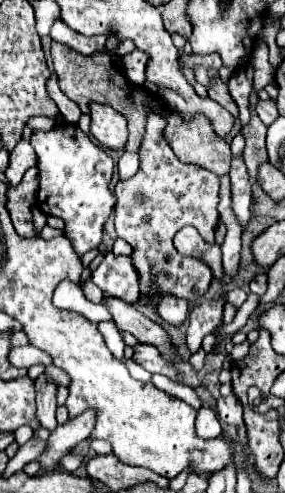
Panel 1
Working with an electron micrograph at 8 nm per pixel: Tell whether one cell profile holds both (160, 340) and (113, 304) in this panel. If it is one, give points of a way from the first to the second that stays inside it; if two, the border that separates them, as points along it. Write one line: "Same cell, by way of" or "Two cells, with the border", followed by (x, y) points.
Same cell, by way of (149, 335)

